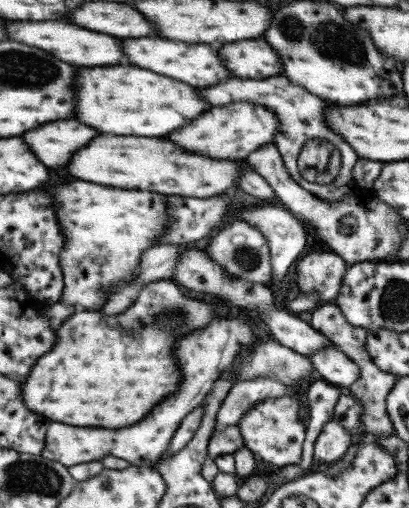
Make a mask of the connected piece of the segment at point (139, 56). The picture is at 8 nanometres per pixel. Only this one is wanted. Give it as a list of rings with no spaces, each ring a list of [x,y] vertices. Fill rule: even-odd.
[[[126,38],[126,62],[132,66],[142,66],[144,70],[170,76],[174,80],[186,82],[190,86],[212,86],[230,78],[222,62],[216,58],[216,52],[208,44],[184,44],[170,40],[152,40],[152,38]]]

